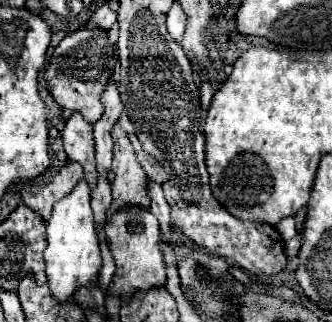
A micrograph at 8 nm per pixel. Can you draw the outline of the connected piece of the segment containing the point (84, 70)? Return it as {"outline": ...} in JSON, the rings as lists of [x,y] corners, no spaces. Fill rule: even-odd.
{"outline":[[[79,29],[71,35],[67,35],[53,51],[49,65],[43,73],[43,79],[47,81],[47,89],[53,97],[53,101],[71,113],[81,113],[85,121],[95,123],[103,115],[103,105],[99,101],[109,75],[115,67],[115,49],[109,43],[107,33],[93,29]]]}

